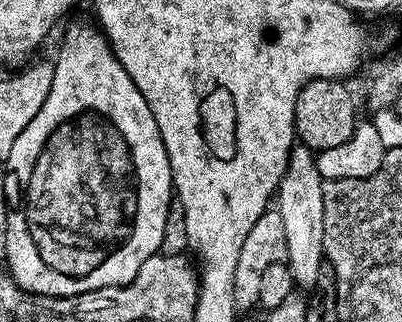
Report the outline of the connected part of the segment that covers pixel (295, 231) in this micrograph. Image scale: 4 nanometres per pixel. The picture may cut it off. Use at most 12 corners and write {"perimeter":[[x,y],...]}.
{"perimeter":[[292,147],[275,208],[296,285],[325,265],[324,179]]}

